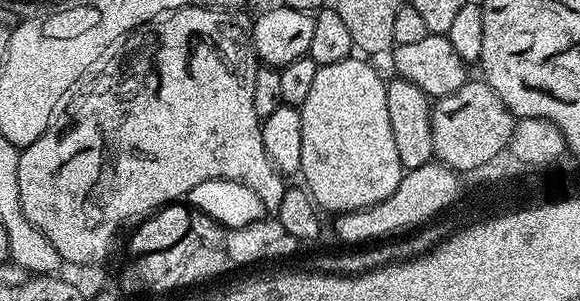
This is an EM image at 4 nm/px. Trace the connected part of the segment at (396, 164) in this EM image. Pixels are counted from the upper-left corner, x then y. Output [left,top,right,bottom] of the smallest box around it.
[299,56,402,212]

